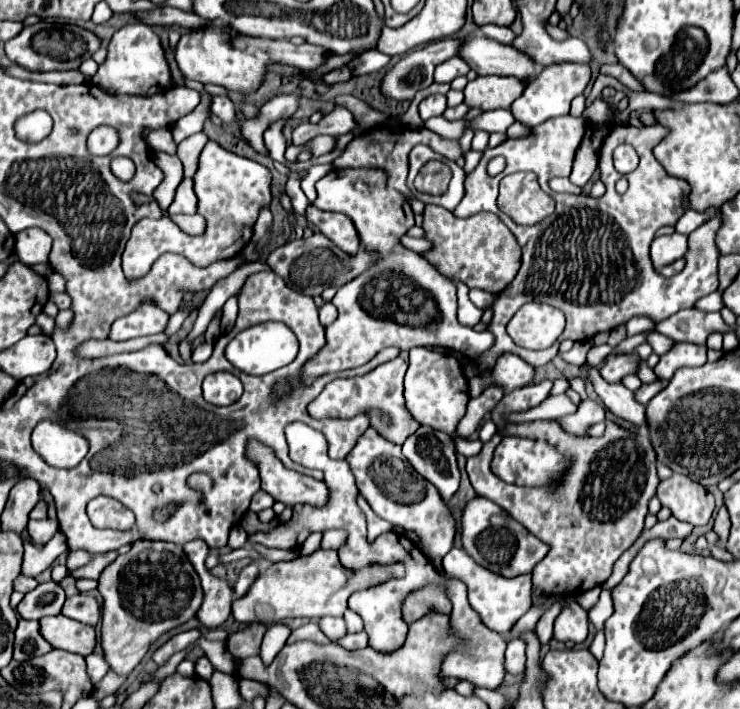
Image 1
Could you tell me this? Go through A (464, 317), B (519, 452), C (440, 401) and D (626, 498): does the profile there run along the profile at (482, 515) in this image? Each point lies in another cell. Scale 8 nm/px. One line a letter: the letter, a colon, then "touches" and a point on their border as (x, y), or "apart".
A: apart
B: apart
C: apart
D: touches (520, 524)

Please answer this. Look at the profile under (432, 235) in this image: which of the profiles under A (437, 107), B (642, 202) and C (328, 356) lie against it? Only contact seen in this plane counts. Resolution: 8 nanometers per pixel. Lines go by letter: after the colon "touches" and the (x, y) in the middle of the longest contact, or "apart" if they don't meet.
A: apart
B: touches (510, 232)
C: touches (436, 268)

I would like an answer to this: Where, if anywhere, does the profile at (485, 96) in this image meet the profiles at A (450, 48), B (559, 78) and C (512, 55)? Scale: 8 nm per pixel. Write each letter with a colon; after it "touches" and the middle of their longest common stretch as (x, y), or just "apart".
A: apart
B: touches (518, 97)
C: touches (504, 75)

